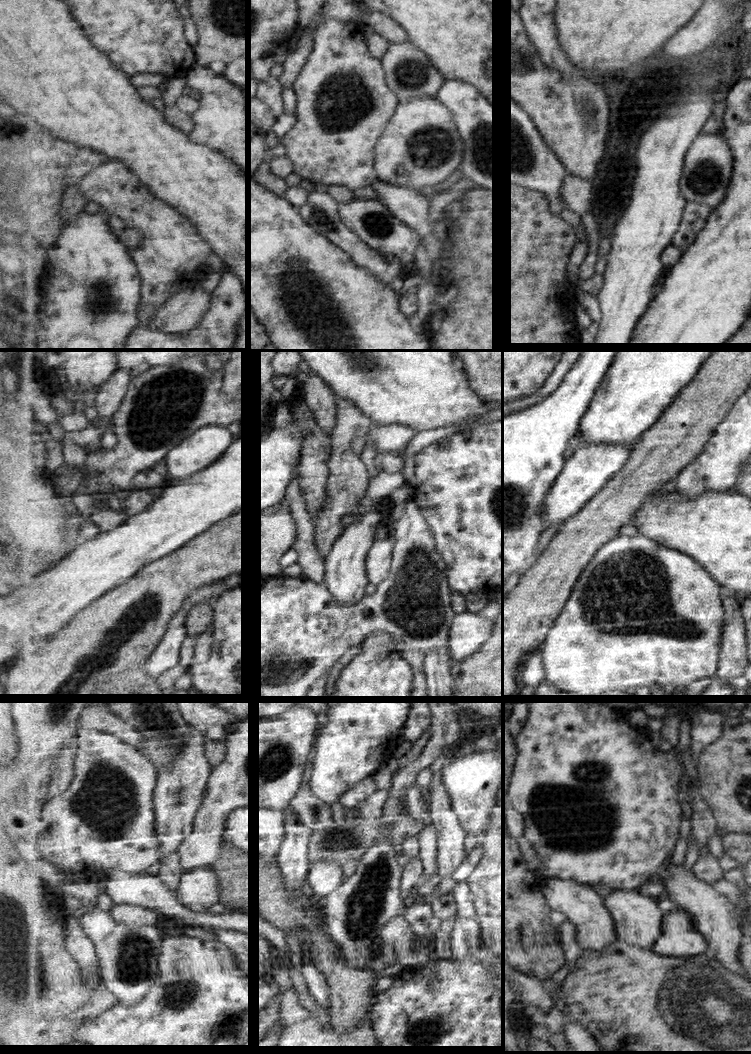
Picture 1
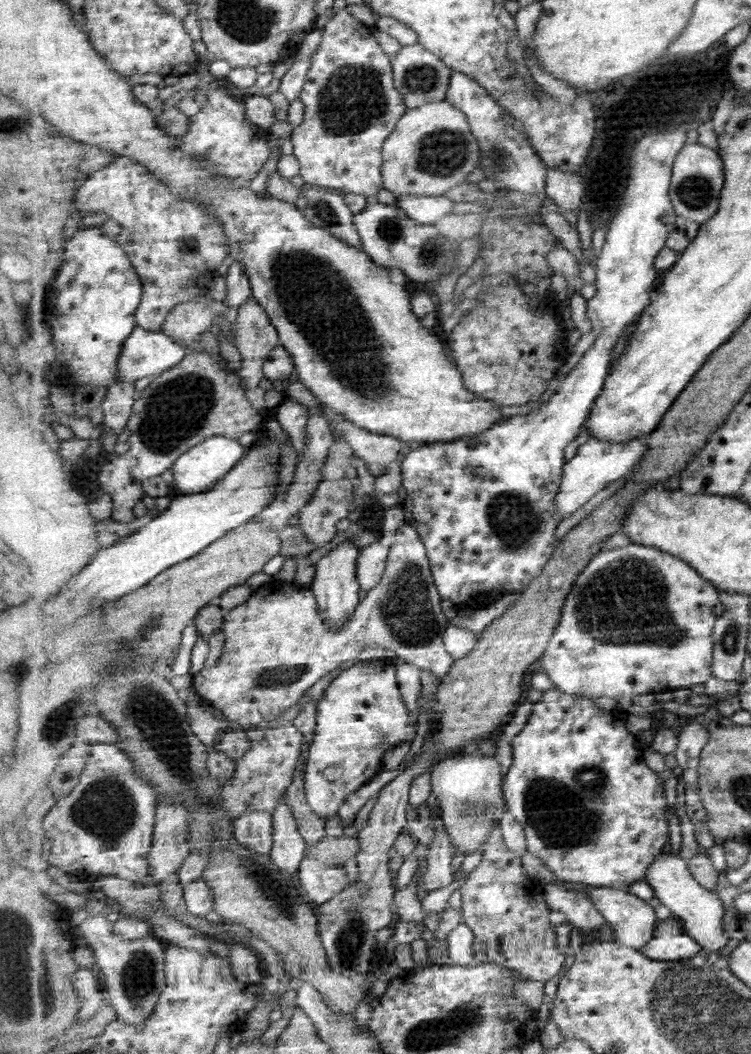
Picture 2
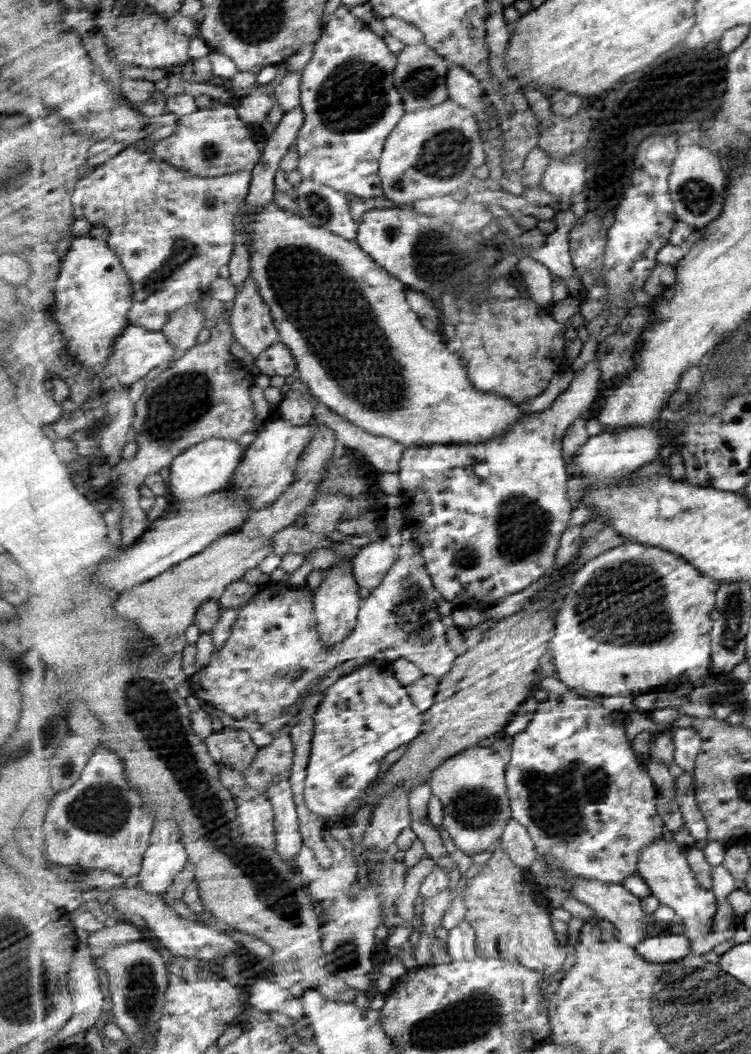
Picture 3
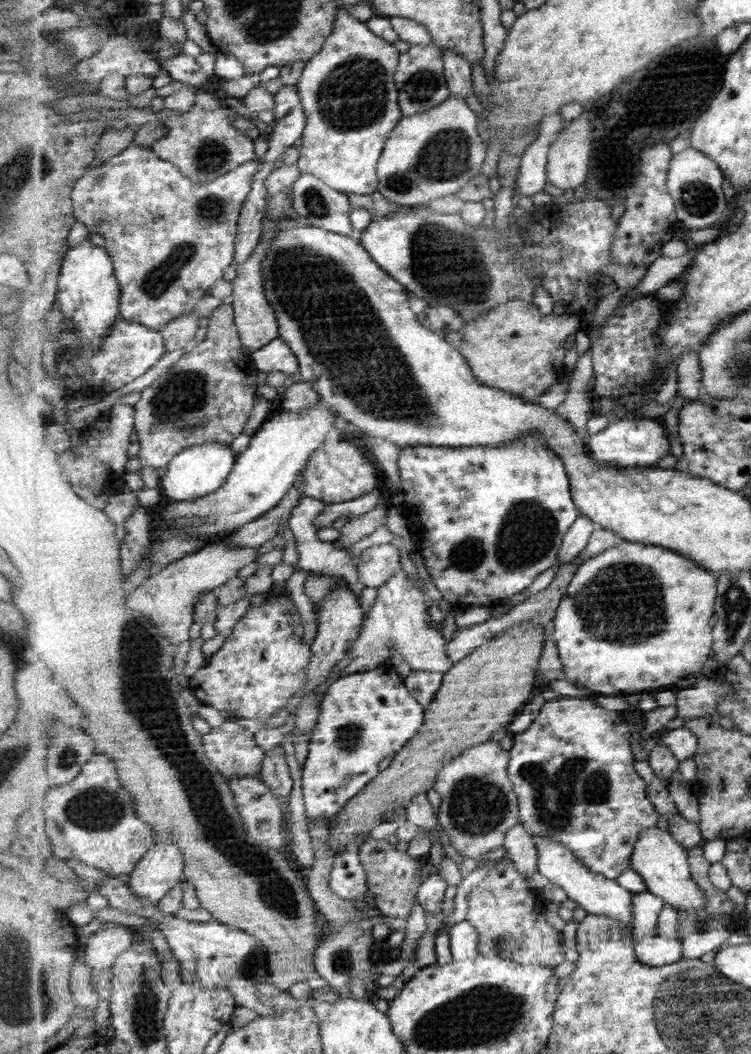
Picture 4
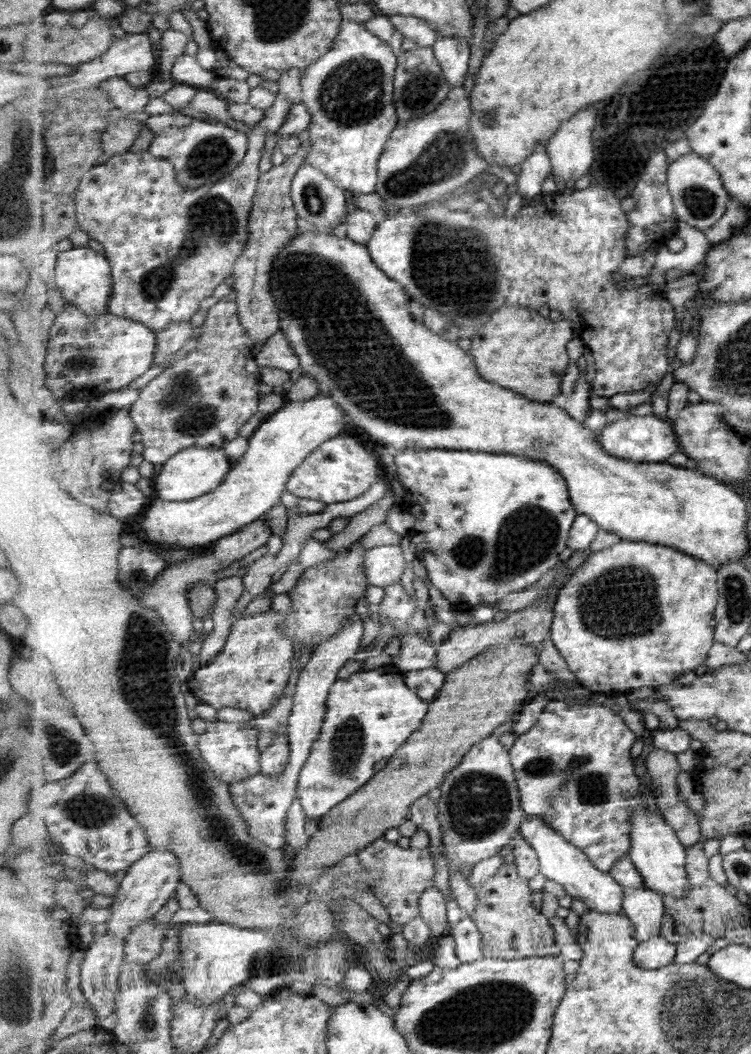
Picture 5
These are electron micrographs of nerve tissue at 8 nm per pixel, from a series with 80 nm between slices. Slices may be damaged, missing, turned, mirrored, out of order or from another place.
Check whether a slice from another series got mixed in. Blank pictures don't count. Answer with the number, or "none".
none

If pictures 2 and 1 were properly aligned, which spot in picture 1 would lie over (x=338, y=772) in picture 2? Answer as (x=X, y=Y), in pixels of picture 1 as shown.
(x=346, y=764)

